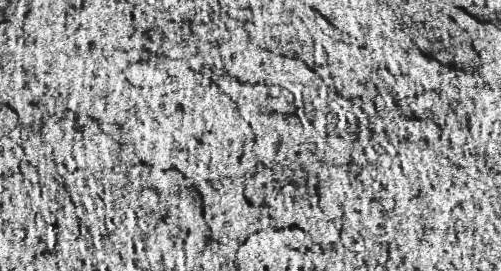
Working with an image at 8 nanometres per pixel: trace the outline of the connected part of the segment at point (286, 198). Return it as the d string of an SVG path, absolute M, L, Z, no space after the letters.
M312 163L304 167L282 191L278 193L276 203L272 205L272 225L274 227L302 227L310 239L320 247L334 245L344 227L344 199L346 191L354 181L354 171L350 165L330 167L326 163Z

